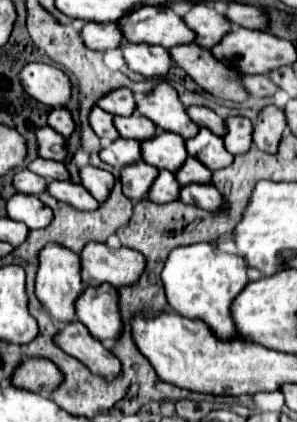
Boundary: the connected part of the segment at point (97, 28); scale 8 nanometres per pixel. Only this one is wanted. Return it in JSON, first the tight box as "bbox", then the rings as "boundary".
{"bbox":[81,22,123,52],"boundary":[[[89,22],[81,30],[81,36],[87,48],[99,50],[99,52],[105,52],[109,48],[119,48],[123,44],[123,34],[117,22],[105,22],[105,24]]]}

